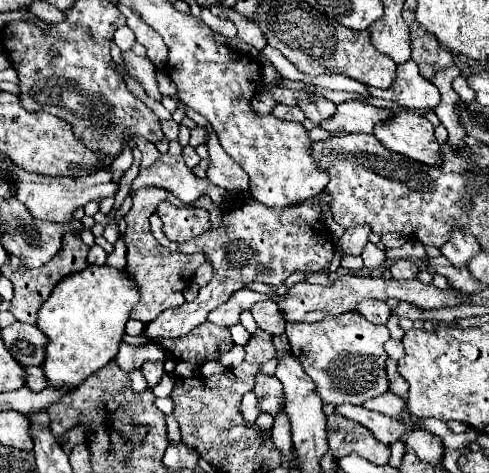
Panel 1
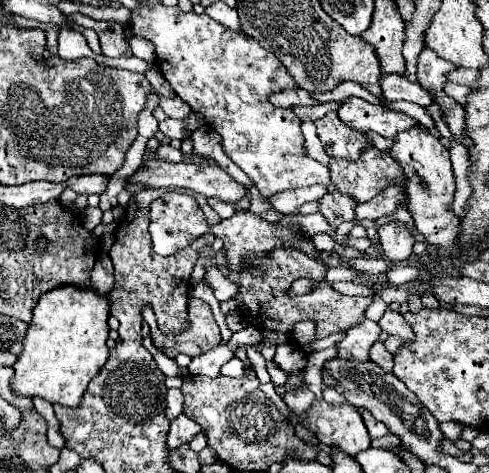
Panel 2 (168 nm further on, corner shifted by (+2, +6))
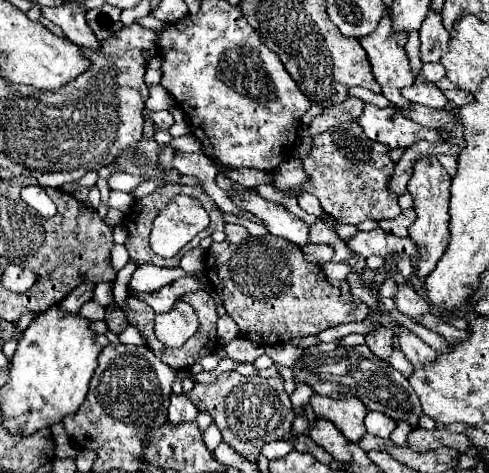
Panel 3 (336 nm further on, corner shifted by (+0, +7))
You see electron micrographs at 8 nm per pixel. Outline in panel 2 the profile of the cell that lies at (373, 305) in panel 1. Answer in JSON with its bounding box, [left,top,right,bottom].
[378,309,414,343]

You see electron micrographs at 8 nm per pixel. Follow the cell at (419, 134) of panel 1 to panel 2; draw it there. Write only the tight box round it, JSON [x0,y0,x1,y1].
[390,125,460,249]

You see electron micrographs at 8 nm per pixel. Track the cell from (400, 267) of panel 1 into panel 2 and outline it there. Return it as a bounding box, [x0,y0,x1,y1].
[378,223,416,263]

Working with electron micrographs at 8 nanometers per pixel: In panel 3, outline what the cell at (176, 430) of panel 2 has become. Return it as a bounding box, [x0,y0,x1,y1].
[168,396,198,424]

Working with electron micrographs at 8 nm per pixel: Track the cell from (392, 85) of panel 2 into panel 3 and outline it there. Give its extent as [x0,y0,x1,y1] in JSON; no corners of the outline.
[402,82,448,108]

